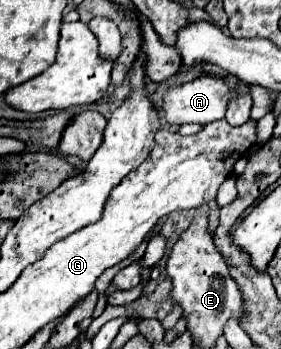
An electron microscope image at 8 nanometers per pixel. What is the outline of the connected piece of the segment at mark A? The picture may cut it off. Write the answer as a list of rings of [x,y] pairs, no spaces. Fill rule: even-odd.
[[[199,77],[195,81],[189,83],[181,83],[175,87],[169,87],[163,95],[163,105],[161,105],[161,113],[165,117],[165,121],[169,125],[181,127],[185,123],[211,123],[215,119],[225,117],[225,109],[227,109],[227,101],[231,99],[231,93],[225,87],[223,79],[211,79],[211,77]]]

